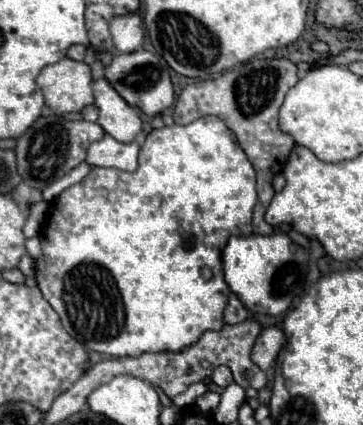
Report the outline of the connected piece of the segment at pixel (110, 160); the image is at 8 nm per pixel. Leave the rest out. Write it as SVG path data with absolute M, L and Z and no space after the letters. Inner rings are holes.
M105 134L103 140L93 142L87 148L87 164L89 166L101 166L101 168L119 168L125 172L133 172L137 168L137 154L139 144L123 144Z

